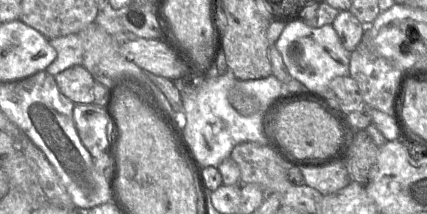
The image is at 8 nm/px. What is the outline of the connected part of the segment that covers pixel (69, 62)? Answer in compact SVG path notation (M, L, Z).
M69 34L48 40L57 52L56 59L45 69L50 75L56 76L69 67L82 64L84 49L79 34Z

